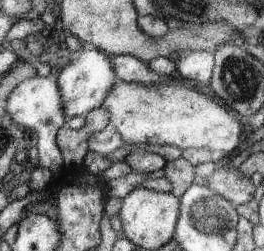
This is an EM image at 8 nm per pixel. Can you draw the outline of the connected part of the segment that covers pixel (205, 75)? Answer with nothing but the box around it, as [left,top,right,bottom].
[176,51,215,92]

